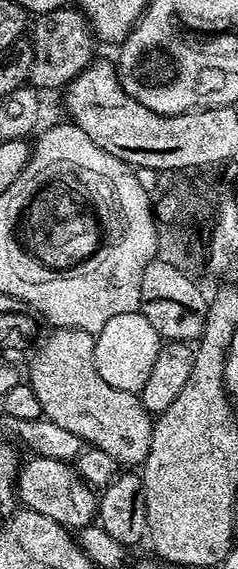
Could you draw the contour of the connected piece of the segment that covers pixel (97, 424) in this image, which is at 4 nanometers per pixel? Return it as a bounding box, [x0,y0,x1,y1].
[26,328,154,468]

